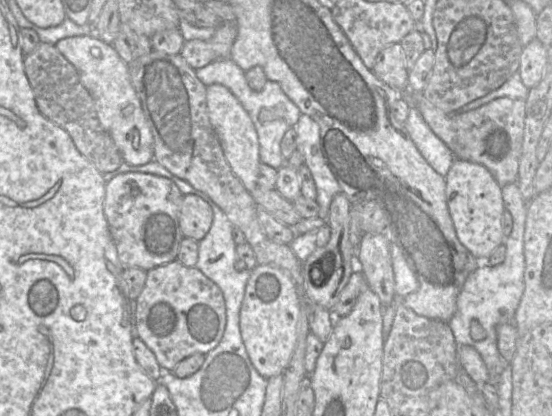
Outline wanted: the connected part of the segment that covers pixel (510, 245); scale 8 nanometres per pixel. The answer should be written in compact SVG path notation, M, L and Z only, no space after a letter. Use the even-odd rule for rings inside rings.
M516 182L503 186L501 192L504 208L509 211L513 219L511 233L505 239L505 259L497 266L480 265L468 275L457 296L456 311L448 322L458 346L469 345L476 349L487 367L489 382L494 383L509 365L498 351L496 327L500 324L513 323L524 292L524 232L529 203L523 199ZM474 320L478 321L486 332L483 340L476 341L470 335L470 325Z

